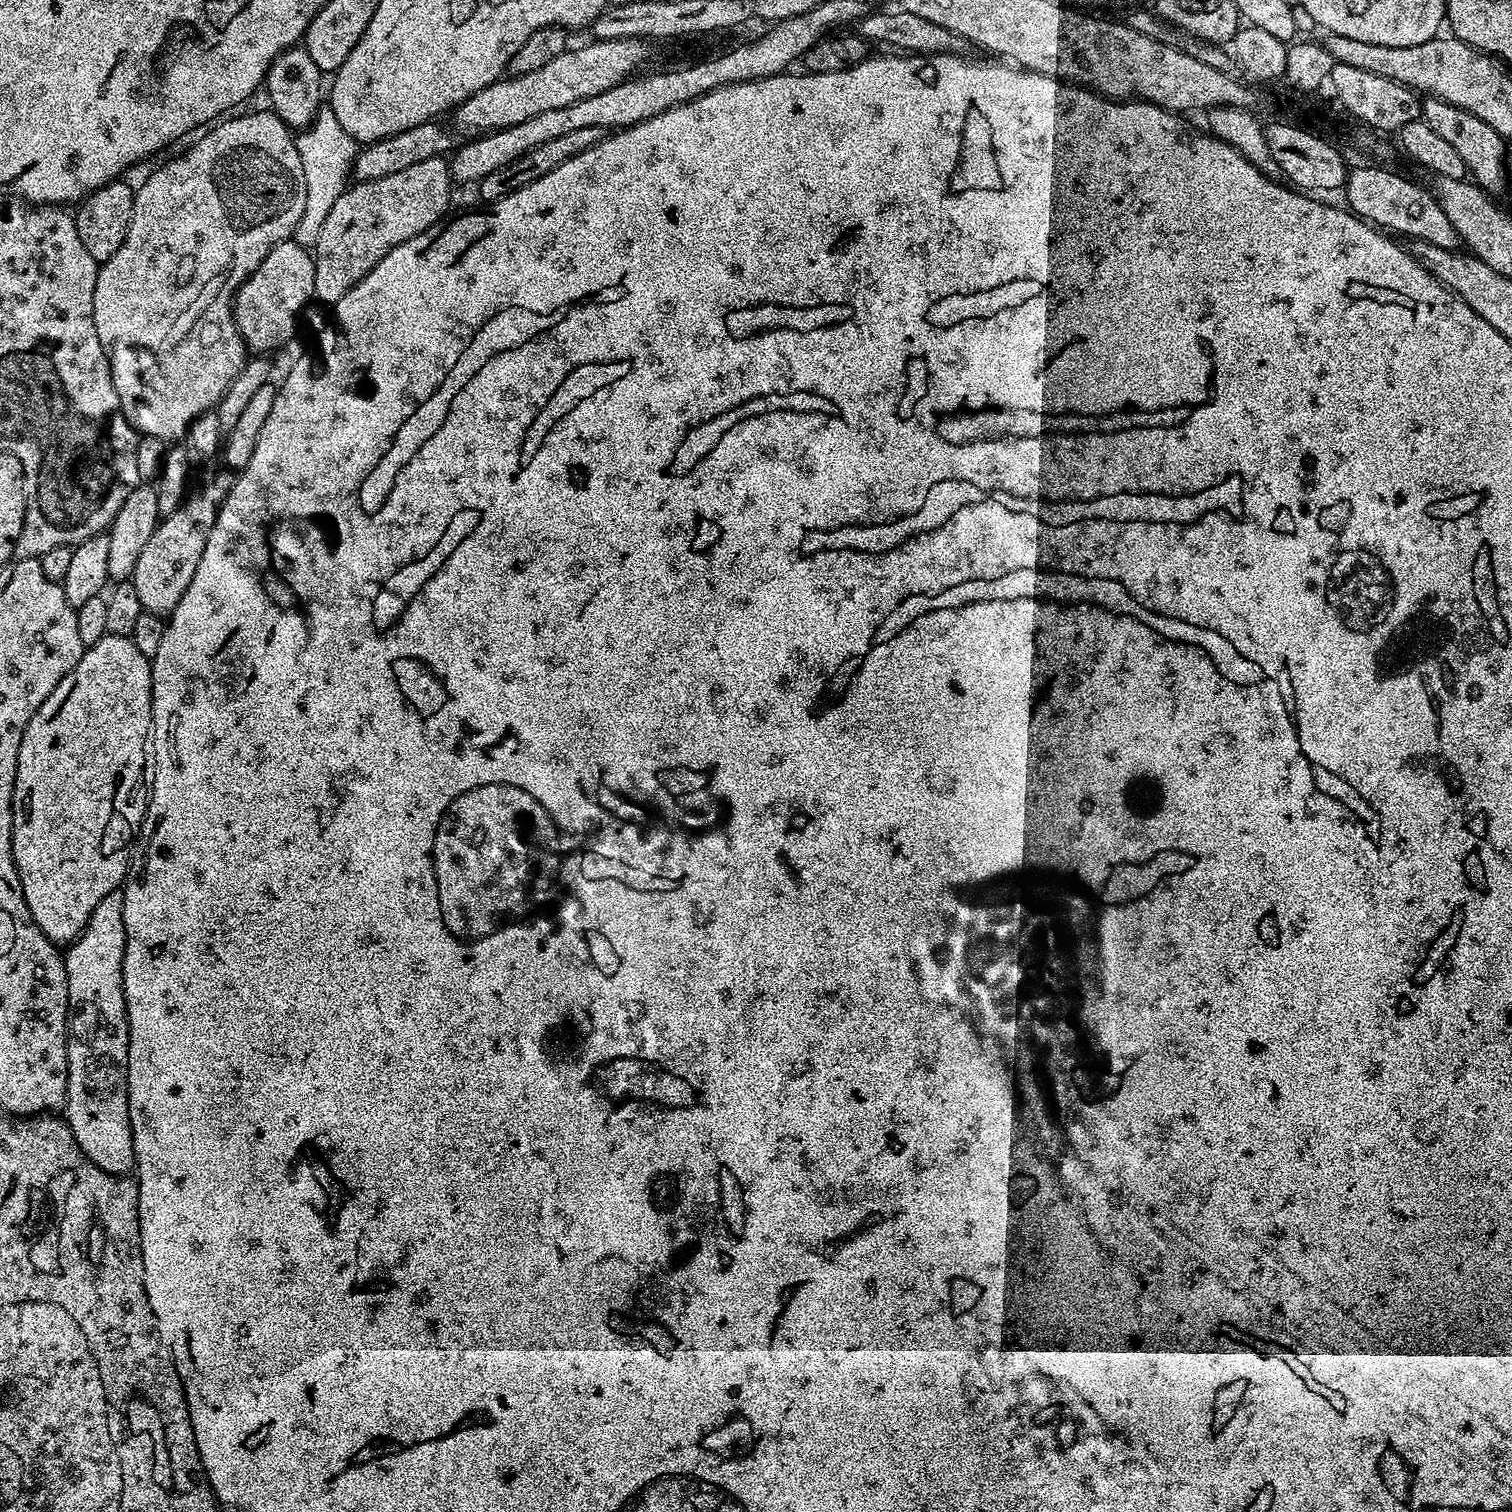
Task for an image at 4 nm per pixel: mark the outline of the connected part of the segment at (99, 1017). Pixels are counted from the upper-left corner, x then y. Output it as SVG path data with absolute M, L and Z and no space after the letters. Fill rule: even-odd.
M117 890L106 894L90 922L63 953L68 983L68 1099L66 1122L86 1158L103 1172L127 1176L136 1167L132 1127L128 1113L128 1011L124 997L124 955L126 954L126 918L124 894Z

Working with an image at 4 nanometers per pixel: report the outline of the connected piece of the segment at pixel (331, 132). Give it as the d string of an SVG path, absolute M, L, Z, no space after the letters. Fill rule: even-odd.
M328 106L321 107L312 127L301 131L295 141L298 158L302 158L302 170L306 174L306 210L302 210L302 218L292 231L292 239L303 248L311 249L318 242L318 234L322 234L326 214L330 214L334 202L338 202L344 189L349 187L358 144L350 138L350 134L346 134L346 130L342 130L342 122L338 122Z

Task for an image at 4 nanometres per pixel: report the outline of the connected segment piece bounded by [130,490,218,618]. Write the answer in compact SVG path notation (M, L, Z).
M204 490L194 492L181 502L174 514L161 519L154 534L150 534L150 542L142 546L138 566L134 566L134 574L130 577L141 609L155 616L171 616L178 602L182 602L182 594L186 594L186 586L190 586L198 562L202 562L202 550L206 550L210 530L214 530L218 507L214 498Z

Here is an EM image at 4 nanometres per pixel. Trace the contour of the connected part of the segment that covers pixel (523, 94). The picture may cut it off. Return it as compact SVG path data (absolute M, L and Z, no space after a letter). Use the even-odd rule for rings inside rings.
M634 38L593 39L591 43L581 48L569 47L547 66L541 66L530 74L501 78L478 90L478 94L466 98L466 102L455 108L455 127L472 132L468 134L487 134L497 132L499 128L518 126L518 122L526 122L526 118L534 118L534 114L559 110L562 106L570 106L570 102L582 102L582 98L590 98L594 94L602 94L602 90L610 90L610 86L618 86L629 79L635 73L632 71L648 56L649 45Z

